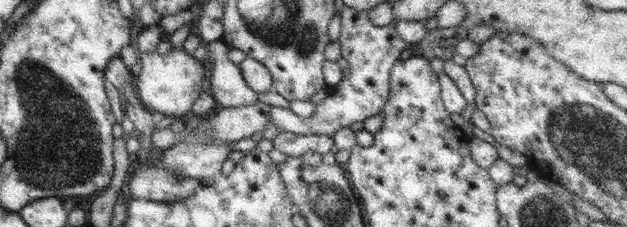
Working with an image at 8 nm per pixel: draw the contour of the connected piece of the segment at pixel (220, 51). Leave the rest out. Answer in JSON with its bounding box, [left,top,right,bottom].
[209,40,258,109]

